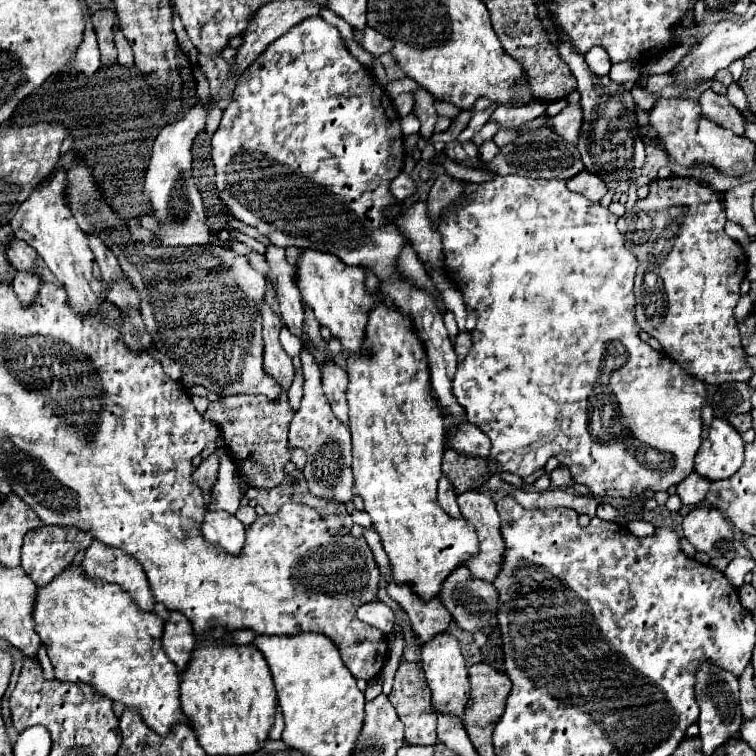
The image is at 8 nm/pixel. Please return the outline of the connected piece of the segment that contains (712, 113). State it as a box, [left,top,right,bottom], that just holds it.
[699,90,745,134]

